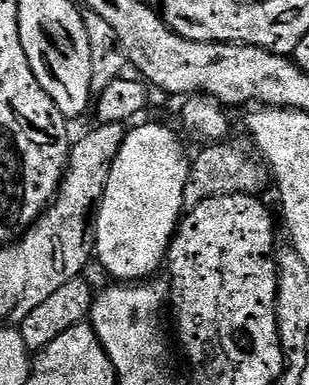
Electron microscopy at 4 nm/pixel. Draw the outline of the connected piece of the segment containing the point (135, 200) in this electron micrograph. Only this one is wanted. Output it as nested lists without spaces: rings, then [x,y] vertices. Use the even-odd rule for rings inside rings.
[[[147,123],[144,127],[132,126],[126,132],[119,155],[111,164],[111,175],[107,188],[97,207],[93,219],[93,251],[97,263],[104,267],[115,281],[147,281],[159,266],[164,266],[169,255],[171,240],[185,211],[183,190],[187,188],[187,178],[191,176],[191,159],[183,148],[183,143],[167,127],[159,123]]]

